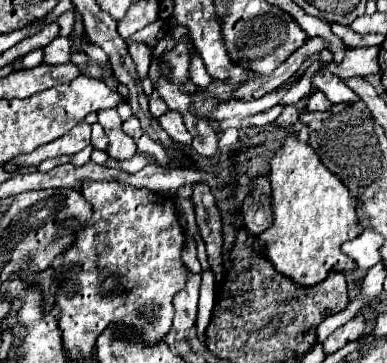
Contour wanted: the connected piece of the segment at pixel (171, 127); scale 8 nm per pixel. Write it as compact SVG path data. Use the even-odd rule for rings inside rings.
M174 110L166 112L164 116L158 118L158 122L174 142L178 142L182 146L190 146L192 144L192 134L186 130L186 126L182 122L182 116L178 112L174 112Z

